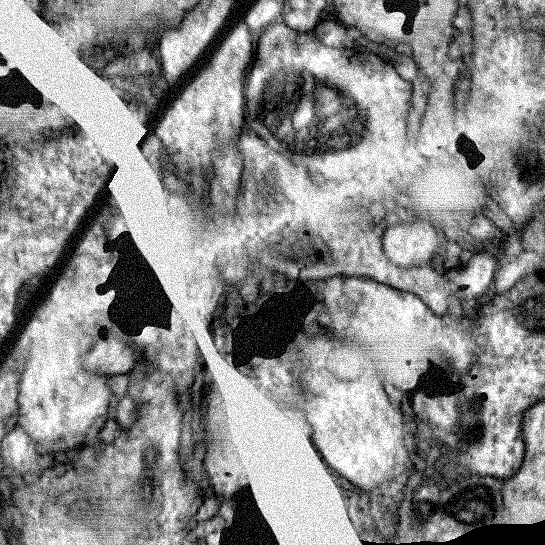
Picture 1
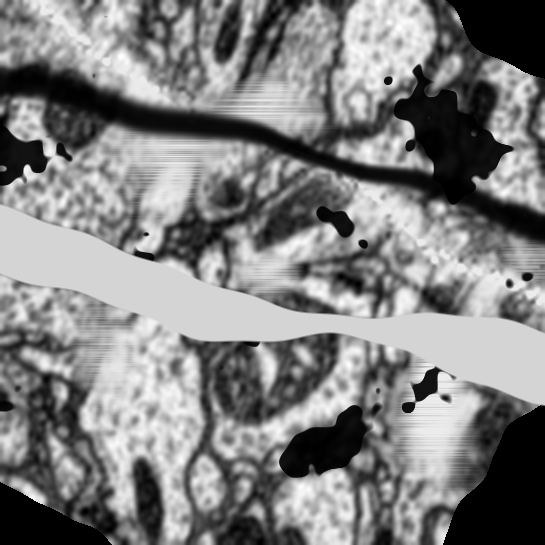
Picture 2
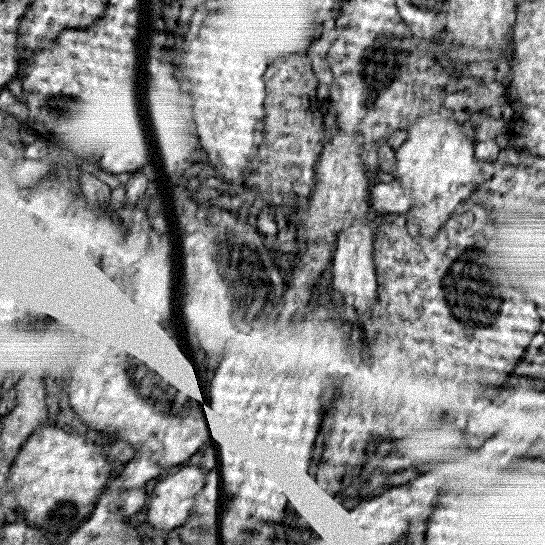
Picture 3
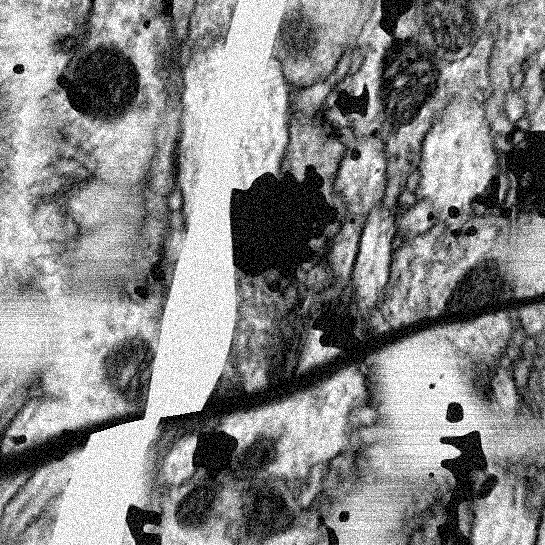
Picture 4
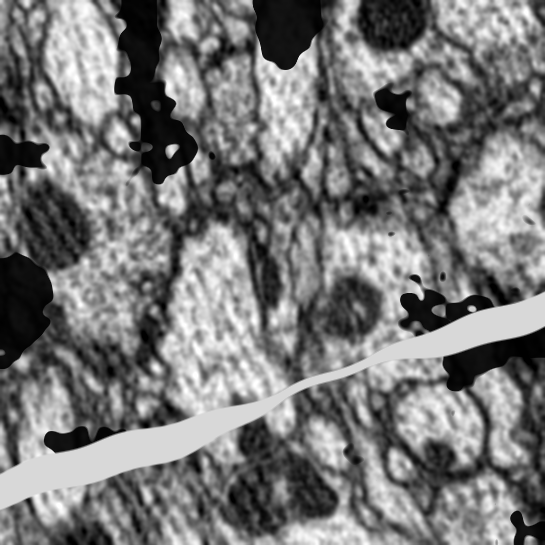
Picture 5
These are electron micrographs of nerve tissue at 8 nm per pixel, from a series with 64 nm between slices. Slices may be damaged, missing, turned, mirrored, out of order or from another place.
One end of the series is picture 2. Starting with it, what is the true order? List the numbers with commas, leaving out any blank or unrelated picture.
2, 1, 3, 4, 5

